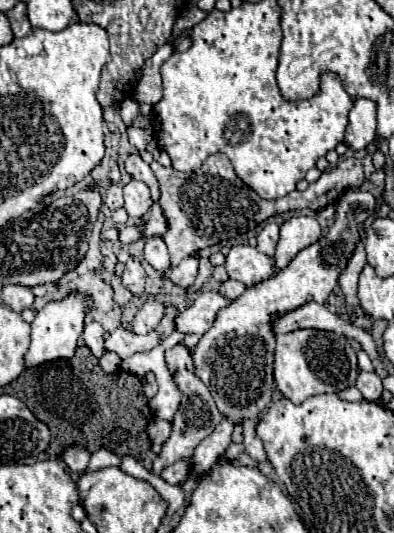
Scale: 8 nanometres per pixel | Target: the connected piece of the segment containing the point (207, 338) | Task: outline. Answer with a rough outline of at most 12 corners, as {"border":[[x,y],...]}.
{"border":[[346,190],[328,234],[218,312],[194,348],[218,410],[244,420],[272,398],[274,314],[326,302],[376,214]]}

